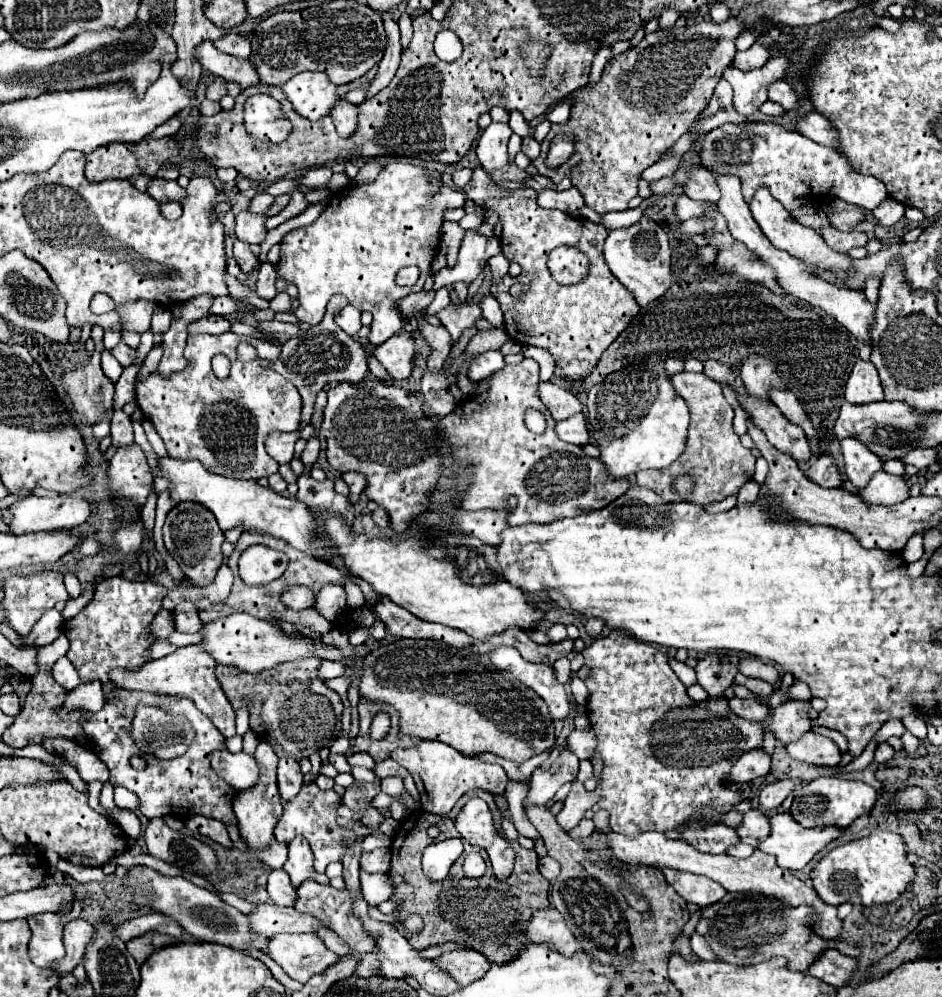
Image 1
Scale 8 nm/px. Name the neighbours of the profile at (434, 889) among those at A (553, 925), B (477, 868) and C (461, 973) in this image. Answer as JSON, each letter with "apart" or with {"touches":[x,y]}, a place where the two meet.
{"A":{"touches":[528,921]},"B":{"touches":[484,872]},"C":{"touches":[482,954]}}

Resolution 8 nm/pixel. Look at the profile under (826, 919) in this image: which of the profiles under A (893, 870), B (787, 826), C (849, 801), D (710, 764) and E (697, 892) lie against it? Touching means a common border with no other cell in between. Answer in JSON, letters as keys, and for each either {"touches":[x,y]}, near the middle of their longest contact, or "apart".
{"A":{"touches":[821,898]},"B":{"touches":[775,859]},"C":"apart","D":{"touches":[700,850]},"E":{"touches":[697,874]}}

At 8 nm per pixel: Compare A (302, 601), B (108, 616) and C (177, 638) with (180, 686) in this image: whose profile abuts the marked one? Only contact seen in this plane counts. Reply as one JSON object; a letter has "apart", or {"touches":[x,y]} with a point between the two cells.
{"A":"apart","B":{"touches":[125,668]},"C":{"touches":[187,645]}}

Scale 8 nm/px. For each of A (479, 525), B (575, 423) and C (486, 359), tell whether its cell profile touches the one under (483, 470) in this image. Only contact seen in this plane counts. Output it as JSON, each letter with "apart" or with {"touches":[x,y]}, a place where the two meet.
{"A":{"touches":[480,509]},"B":{"touches":[562,439]},"C":{"touches":[496,371]}}

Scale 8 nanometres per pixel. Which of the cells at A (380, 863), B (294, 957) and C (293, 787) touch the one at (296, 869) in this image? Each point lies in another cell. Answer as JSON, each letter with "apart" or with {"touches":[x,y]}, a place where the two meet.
{"A":"apart","B":"apart","C":"apart"}

